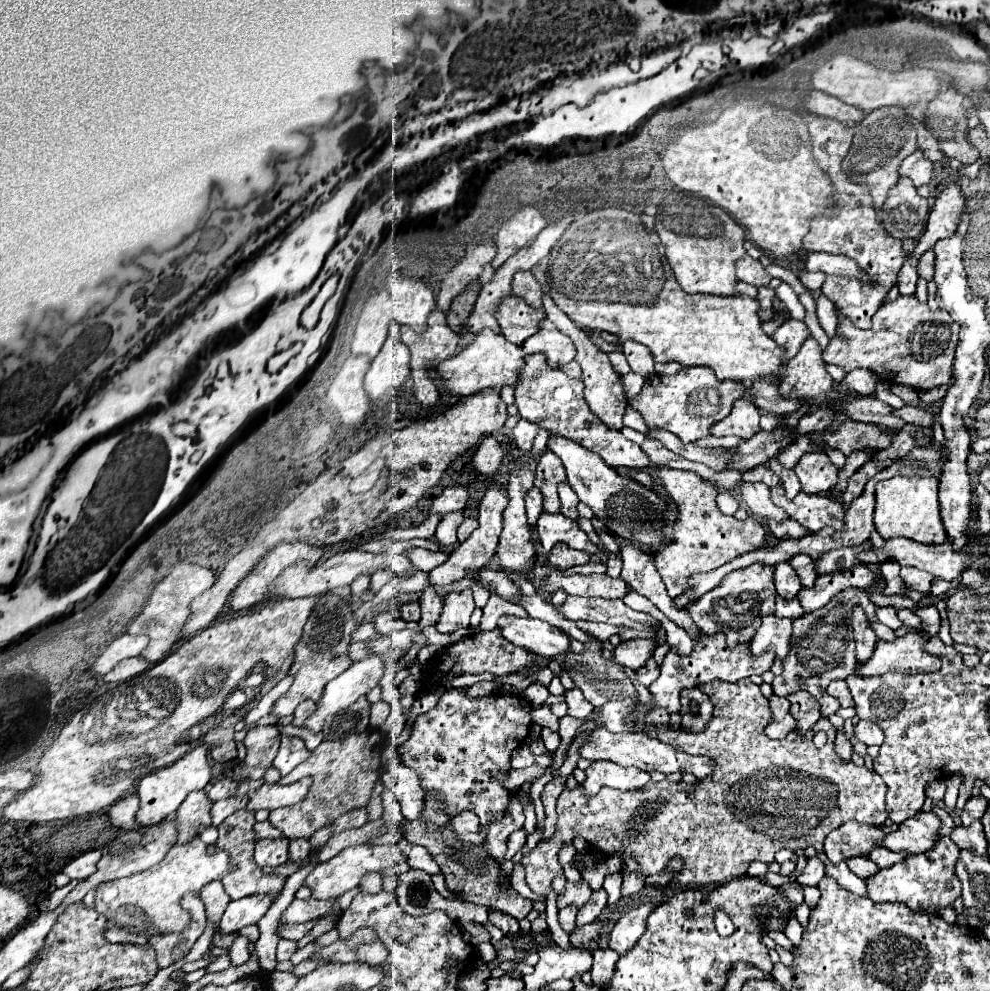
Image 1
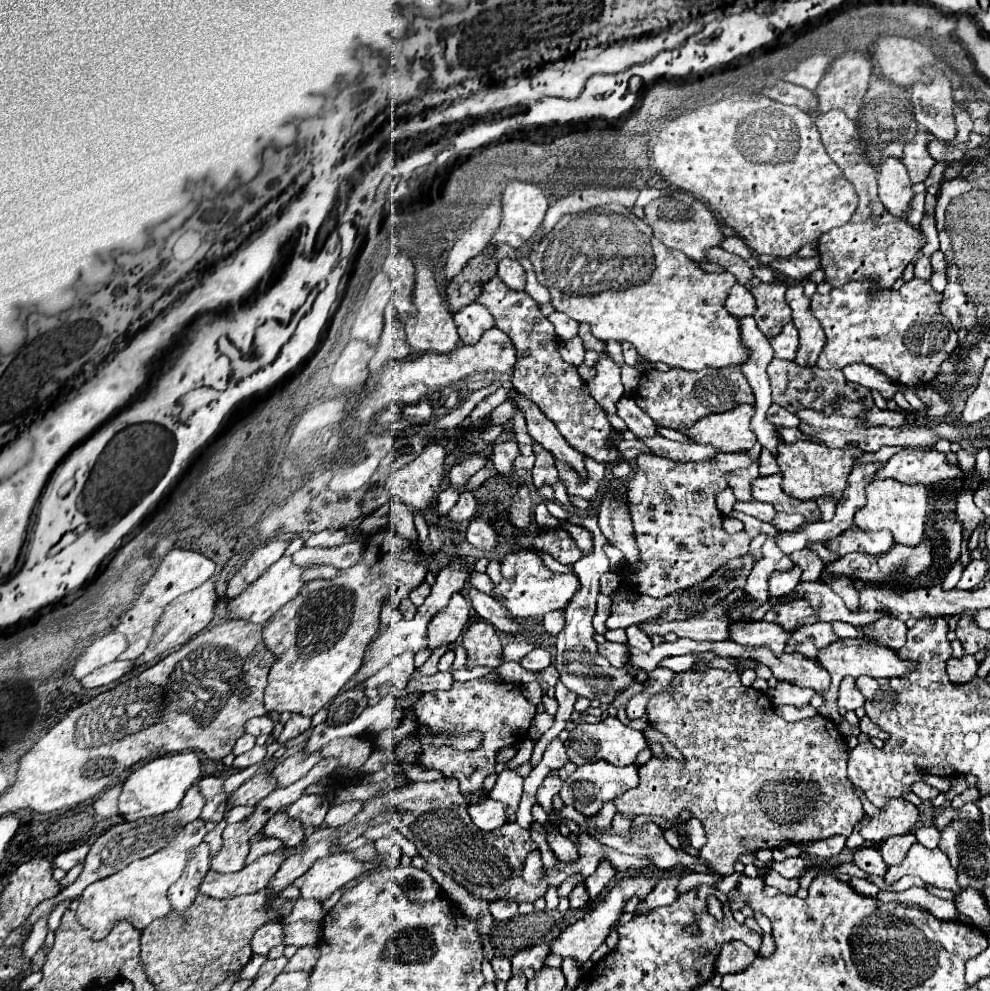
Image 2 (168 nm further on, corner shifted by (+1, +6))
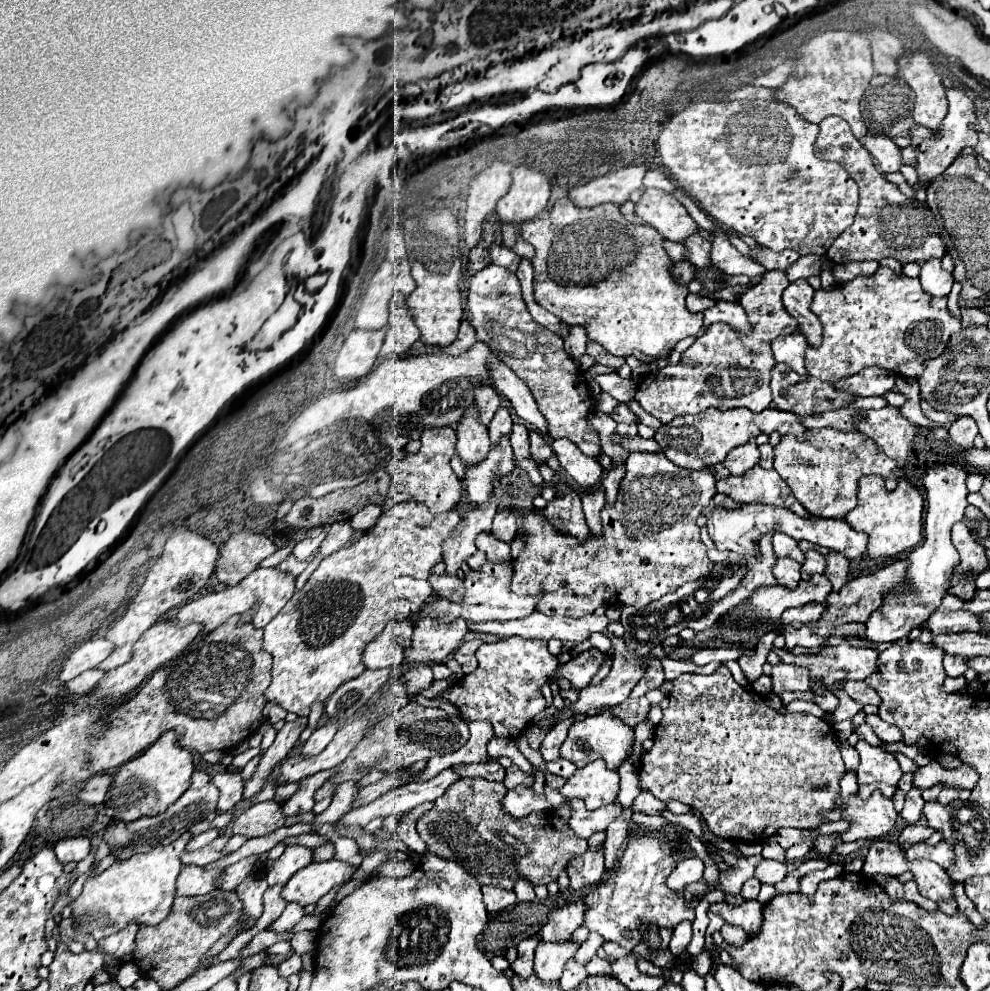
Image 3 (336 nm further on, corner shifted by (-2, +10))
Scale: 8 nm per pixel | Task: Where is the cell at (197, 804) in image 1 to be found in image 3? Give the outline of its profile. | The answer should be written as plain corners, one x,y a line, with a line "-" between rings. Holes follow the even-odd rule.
219,772
211,778
211,782
219,788
219,812
229,812
243,798
243,782
239,772

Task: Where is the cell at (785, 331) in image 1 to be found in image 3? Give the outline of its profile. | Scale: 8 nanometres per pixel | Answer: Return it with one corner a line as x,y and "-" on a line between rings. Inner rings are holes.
801,332
779,336
771,342
771,346
777,362
787,362
795,372
805,374
805,352
809,344

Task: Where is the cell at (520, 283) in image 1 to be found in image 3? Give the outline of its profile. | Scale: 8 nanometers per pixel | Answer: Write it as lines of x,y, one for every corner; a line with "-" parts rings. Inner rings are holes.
491,246
491,262
497,264
497,266
507,268
511,272
517,272
517,266
519,266
521,258
513,250
509,250
505,246

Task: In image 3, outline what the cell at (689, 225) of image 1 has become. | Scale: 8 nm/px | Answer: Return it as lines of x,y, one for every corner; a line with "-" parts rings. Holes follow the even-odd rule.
647,188
643,192
643,196
641,196
641,200
635,204
635,212
637,212
637,216
643,218
645,224
653,226
659,234
663,234
671,242
681,242
683,244
689,236
699,232
697,222
689,216
685,206
673,194
667,194
663,190
659,190
659,188

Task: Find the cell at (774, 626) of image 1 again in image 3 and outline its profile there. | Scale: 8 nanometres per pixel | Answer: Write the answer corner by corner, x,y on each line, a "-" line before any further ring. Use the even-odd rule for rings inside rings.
811,602
811,604
805,604
801,608
785,610
783,616
781,616
781,620
783,620
783,624
791,624
791,622
815,622
821,616
823,608
825,608
823,604

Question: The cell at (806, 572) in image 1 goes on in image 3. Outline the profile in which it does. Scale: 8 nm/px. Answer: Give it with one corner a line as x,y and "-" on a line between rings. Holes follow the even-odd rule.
807,550
805,552
805,564
801,568
801,578
807,580
813,574
825,574
825,556
817,550

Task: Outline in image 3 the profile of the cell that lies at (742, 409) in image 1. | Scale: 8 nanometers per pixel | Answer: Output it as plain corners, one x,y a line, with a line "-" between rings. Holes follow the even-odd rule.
731,408
727,412
719,412
719,410
705,410
699,412
695,416
679,416
673,422
665,424
657,434
655,440
659,442
659,446
663,448
665,456
675,462
681,468
699,468
699,466
713,466
723,462
723,458
737,446
747,444
751,438
755,438
759,432
771,434
773,430
777,430
781,436
783,434
793,434
799,440
805,440
805,432
807,428
803,426
803,422
799,420
799,414
793,412
785,412
779,408
765,408
763,412
755,414
747,408

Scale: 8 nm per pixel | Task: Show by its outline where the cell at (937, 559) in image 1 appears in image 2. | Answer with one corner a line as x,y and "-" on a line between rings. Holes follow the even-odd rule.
846,530
840,536
824,542
824,546
838,556
846,556
850,552
862,552
862,554
884,554
894,544
892,534
888,530
880,532
864,532
864,530

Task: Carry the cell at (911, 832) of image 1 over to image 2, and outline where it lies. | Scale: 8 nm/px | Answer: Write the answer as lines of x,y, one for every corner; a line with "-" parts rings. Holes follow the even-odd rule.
892,798
878,816
868,816
868,824
860,828
860,834
870,844
880,844
888,836
908,834
918,822
918,808
904,798

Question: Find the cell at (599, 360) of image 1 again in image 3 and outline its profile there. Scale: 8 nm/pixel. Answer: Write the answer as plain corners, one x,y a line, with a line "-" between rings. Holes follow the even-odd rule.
521,236
517,238
517,244
515,244
513,252
515,252
515,254
519,254
519,256
523,256
523,258
527,258
527,260
533,260
533,256
535,256
533,246
531,246
531,244
527,244

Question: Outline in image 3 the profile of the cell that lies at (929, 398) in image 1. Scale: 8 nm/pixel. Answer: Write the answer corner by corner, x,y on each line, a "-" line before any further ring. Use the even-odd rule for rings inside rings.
954,283
950,294
947,296
948,302
947,306
951,314
957,318
961,318
960,303
957,298
959,298
961,291
961,285
959,283

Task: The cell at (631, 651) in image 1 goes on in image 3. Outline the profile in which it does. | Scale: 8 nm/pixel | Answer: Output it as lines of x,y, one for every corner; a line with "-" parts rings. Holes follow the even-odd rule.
599,648
585,650
585,652
581,652
577,658
573,658
573,660
569,660
567,664
559,666
559,668
555,670
555,674
551,674
551,678
549,678
547,682
555,680
555,676
561,674
561,676
567,678
575,688
583,690
585,686
589,686
591,678
601,670
601,664
603,664
605,660
607,660
607,654
601,652

